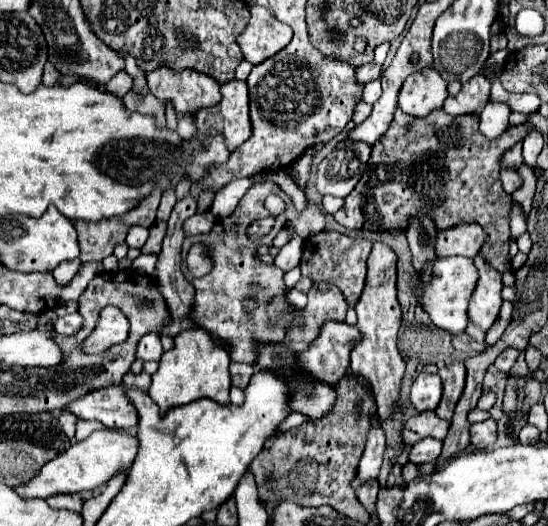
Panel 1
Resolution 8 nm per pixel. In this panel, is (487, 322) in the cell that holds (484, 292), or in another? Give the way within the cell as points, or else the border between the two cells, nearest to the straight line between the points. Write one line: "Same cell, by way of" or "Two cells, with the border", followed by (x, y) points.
Same cell, by way of (483, 307)

